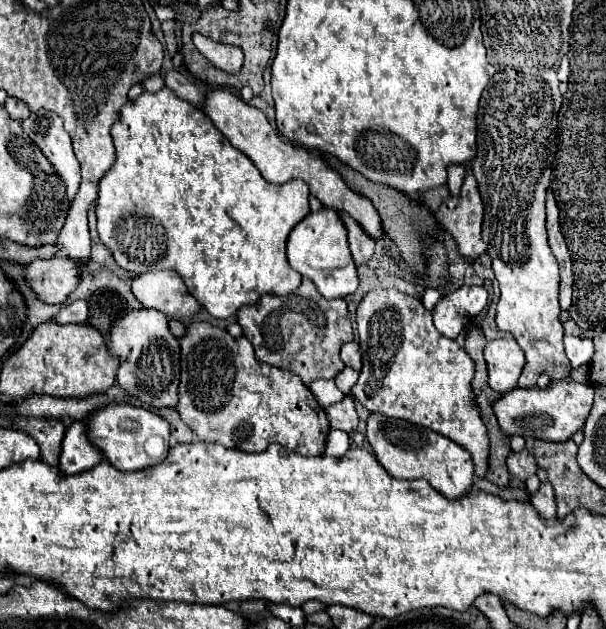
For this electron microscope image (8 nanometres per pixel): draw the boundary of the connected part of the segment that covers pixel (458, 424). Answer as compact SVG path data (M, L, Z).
M396 289L368 291L356 309L356 325L364 363L358 383L352 387L356 401L360 401L368 411L376 411L392 419L410 421L452 439L472 455L474 473L478 477L484 477L488 471L490 443L486 427L478 415L474 391L470 387L470 381L474 377L474 363L466 355L466 351L454 339L448 339L436 331L432 323L432 313L424 309L420 299L400 293Z

